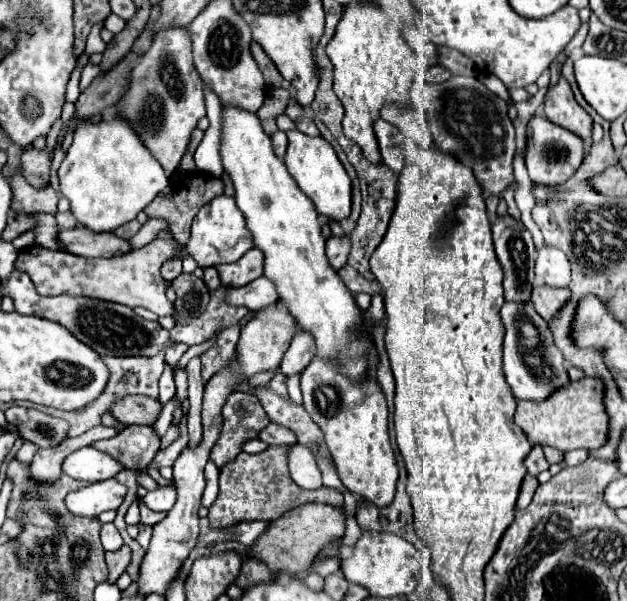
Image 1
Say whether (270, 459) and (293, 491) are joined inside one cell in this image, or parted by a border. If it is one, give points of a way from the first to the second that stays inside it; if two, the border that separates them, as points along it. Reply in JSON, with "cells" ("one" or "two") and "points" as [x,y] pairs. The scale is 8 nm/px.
{"cells":"one","points":[[280,477]]}

